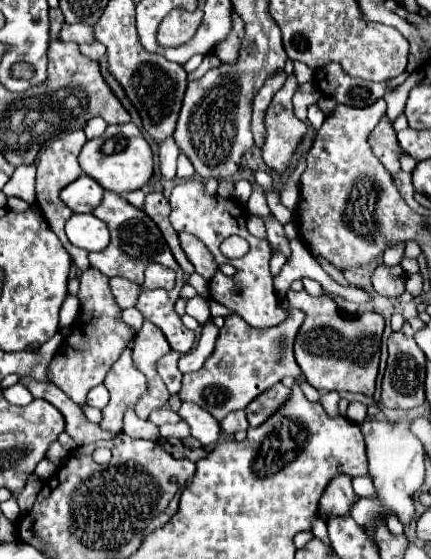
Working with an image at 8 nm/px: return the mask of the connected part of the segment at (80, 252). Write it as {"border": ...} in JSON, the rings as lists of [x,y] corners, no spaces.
{"border":[[[73,131],[73,133],[65,135],[65,137],[61,137],[61,139],[53,141],[53,143],[41,153],[41,157],[39,157],[39,163],[37,163],[37,179],[35,179],[37,207],[41,209],[45,221],[49,223],[49,227],[51,227],[53,233],[59,237],[59,241],[63,243],[63,247],[65,247],[65,249],[69,251],[69,255],[73,257],[73,263],[75,263],[81,271],[85,271],[85,269],[89,269],[90,267],[89,259],[87,259],[87,251],[71,245],[69,239],[63,235],[63,219],[69,219],[69,217],[73,215],[73,211],[61,201],[59,193],[61,193],[63,187],[67,187],[67,185],[73,183],[77,177],[81,177],[83,171],[81,171],[81,167],[79,167],[79,163],[77,163],[77,155],[79,155],[81,147],[85,145],[85,141],[87,141],[87,137],[85,137],[83,131]]]}

